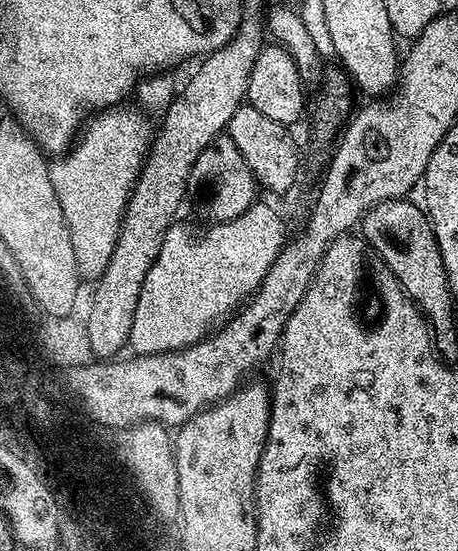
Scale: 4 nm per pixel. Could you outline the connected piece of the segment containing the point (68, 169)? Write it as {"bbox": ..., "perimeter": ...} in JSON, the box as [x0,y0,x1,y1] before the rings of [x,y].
{"bbox":[50,107,152,279],"perimeter":[[[114,107],[91,116],[94,118],[83,131],[82,138],[80,133],[69,152],[50,165],[52,187],[60,199],[72,239],[72,255],[82,279],[98,279],[108,267],[122,230],[126,204],[152,146],[149,119],[134,109],[122,108]]]}

